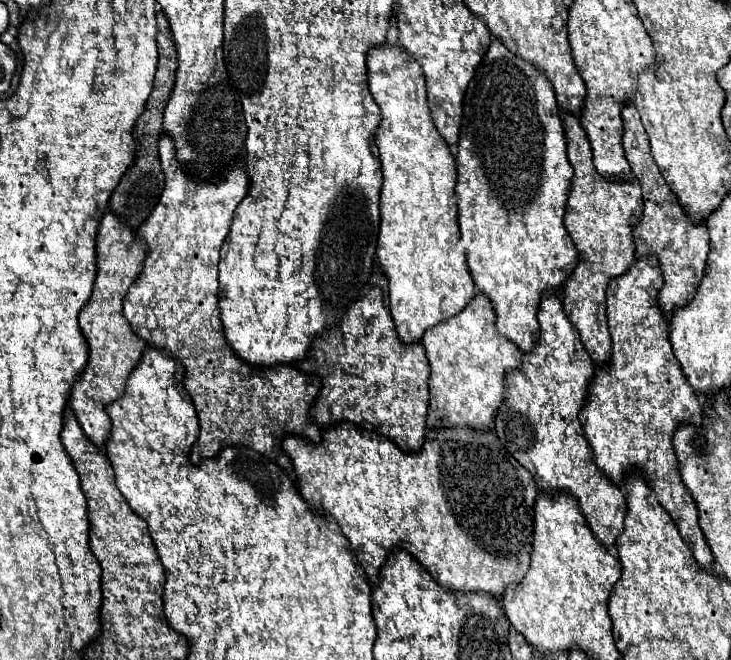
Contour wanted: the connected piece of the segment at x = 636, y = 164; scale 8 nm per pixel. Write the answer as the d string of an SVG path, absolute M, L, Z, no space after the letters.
M628 100L622 108L622 120L624 120L624 136L622 144L626 150L626 158L630 162L630 168L634 176L642 184L642 200L644 200L644 210L640 222L634 226L634 244L636 244L636 258L642 258L644 254L656 254L660 260L662 276L664 276L664 286L658 294L658 302L662 306L662 312L666 318L670 318L672 310L678 306L684 306L696 292L704 266L706 266L706 256L708 256L708 228L706 222L694 224L692 218L686 214L686 210L680 206L676 194L670 190L666 184L662 172L658 170L652 154L650 154L650 142L646 136L646 130L640 122L640 116Z

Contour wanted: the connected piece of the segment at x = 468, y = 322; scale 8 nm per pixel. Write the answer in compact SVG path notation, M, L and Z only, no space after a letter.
M478 292L462 312L428 328L422 336L422 344L430 362L428 428L488 428L496 416L496 408L502 404L504 372L520 368L522 364L520 348L496 330L496 314L490 298Z

